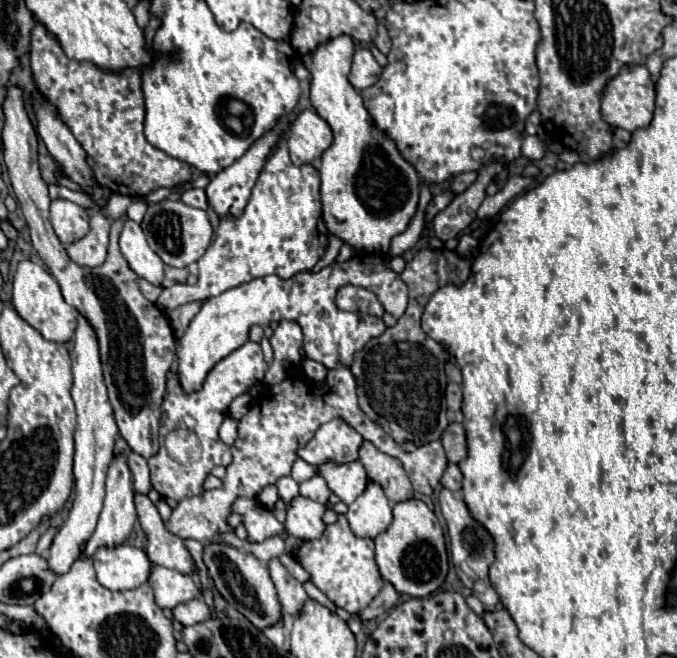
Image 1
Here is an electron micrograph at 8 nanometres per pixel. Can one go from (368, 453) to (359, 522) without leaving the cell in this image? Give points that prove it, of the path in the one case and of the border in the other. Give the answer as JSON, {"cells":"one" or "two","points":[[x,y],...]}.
{"cells":"two","points":[[369,480],[373,480],[374,482],[380,484],[392,505]]}

